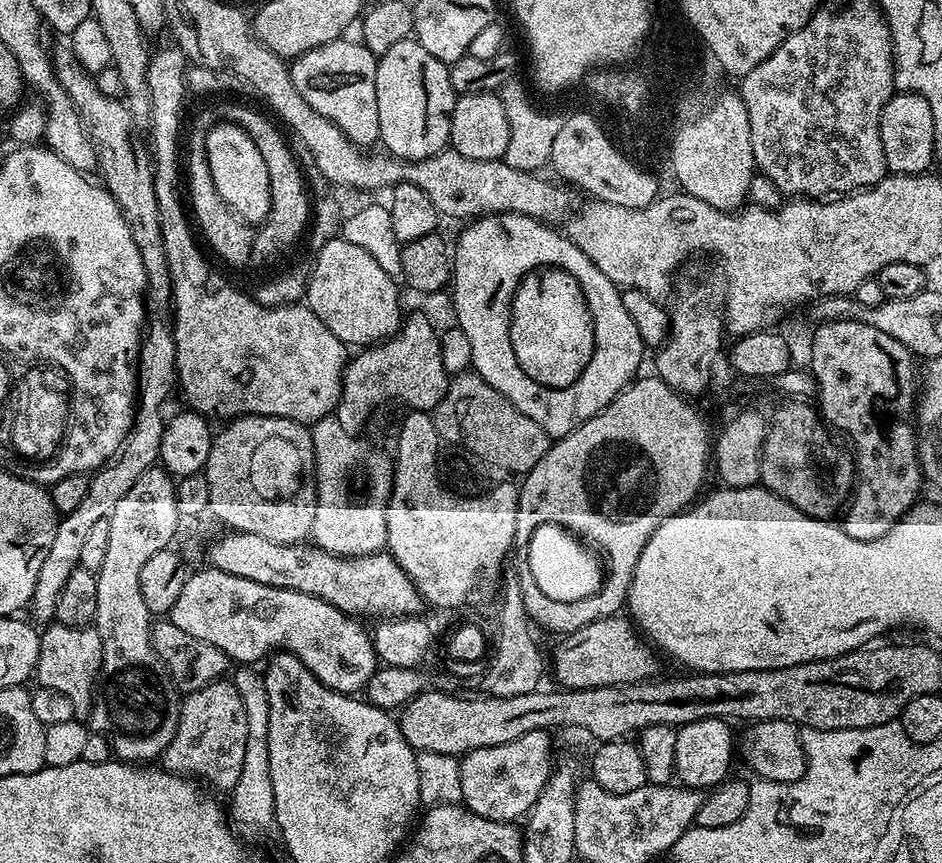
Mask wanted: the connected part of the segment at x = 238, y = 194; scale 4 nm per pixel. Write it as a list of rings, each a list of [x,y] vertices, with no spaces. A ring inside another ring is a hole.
[[[213,123],[204,145],[210,178],[214,178],[214,186],[218,186],[218,194],[222,194],[226,206],[233,208],[247,224],[263,224],[270,214],[269,162],[258,152],[250,134],[233,124]]]

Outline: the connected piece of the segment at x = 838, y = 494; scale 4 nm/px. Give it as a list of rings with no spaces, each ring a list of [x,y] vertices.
[[[789,399],[773,414],[764,434],[764,449],[760,451],[760,484],[790,502],[799,512],[817,518],[832,518],[841,511],[846,497],[854,487],[854,460],[839,448],[835,439],[828,444],[808,444],[810,428],[814,426],[814,418],[822,418],[819,411],[811,403],[799,399]]]

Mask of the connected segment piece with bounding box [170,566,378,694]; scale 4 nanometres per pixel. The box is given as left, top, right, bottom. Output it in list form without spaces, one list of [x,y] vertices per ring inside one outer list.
[[[204,566],[201,572],[193,571],[189,575],[182,586],[182,594],[178,594],[178,602],[174,602],[170,619],[174,626],[186,630],[186,634],[194,634],[194,638],[202,638],[202,642],[218,646],[218,650],[228,655],[229,661],[240,666],[255,665],[255,660],[263,661],[281,650],[294,654],[304,663],[306,670],[310,670],[310,674],[318,678],[318,682],[336,692],[363,693],[378,669],[376,647],[367,635],[364,637],[356,629],[357,621],[353,617],[339,612],[317,596],[278,586],[262,586],[262,582],[250,582],[250,578],[234,578],[234,574],[226,574],[211,566]]]

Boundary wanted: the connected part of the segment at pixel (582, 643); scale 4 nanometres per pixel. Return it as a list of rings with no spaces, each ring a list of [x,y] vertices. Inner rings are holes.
[[[620,614],[596,620],[569,633],[558,643],[554,674],[563,689],[626,686],[647,681],[655,675],[657,653],[639,636],[633,623]]]

